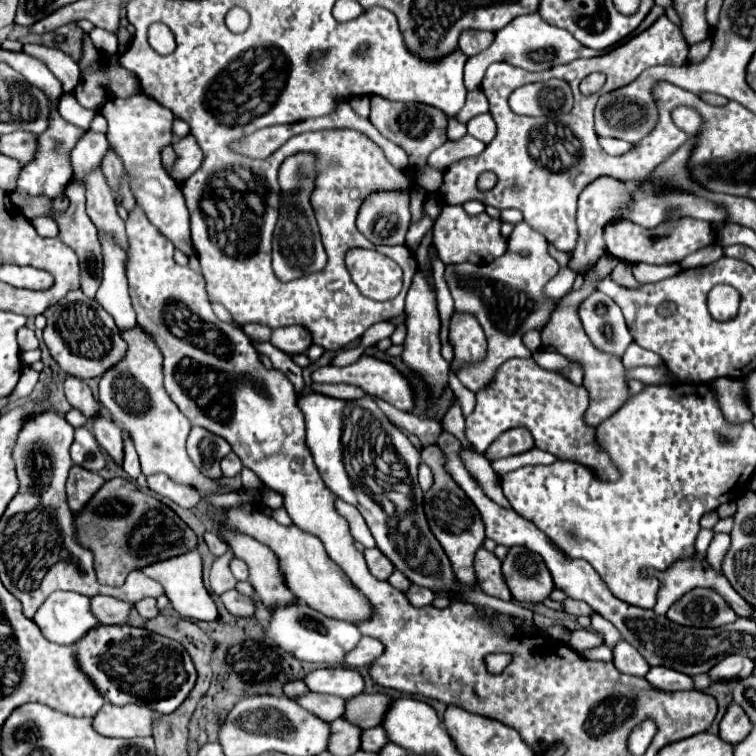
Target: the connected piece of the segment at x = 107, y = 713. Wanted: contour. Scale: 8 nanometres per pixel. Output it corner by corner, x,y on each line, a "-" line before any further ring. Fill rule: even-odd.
104,703
94,717
94,727
106,737
148,737
152,735
154,711
144,705
122,705

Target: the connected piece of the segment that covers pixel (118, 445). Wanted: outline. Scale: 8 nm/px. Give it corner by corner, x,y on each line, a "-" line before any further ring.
100,413
92,419
92,431
98,439
98,443
106,449
106,453
116,461
122,463
124,459
124,451
122,451
122,429
106,415

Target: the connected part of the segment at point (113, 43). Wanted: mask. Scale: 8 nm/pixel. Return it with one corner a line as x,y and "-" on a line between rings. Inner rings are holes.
96,27
94,31
88,33
88,37
92,39
94,47
96,47
100,53
104,53
104,55
116,55
116,49
118,49
118,37
116,37
116,35
112,35
112,33

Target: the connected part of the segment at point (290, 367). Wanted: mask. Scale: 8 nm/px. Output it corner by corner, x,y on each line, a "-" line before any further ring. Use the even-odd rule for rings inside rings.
254,342
256,350
260,354
268,356
275,369
282,371
294,385
297,395
303,394
305,385
302,377
302,368
293,362
291,356
275,348
270,342

